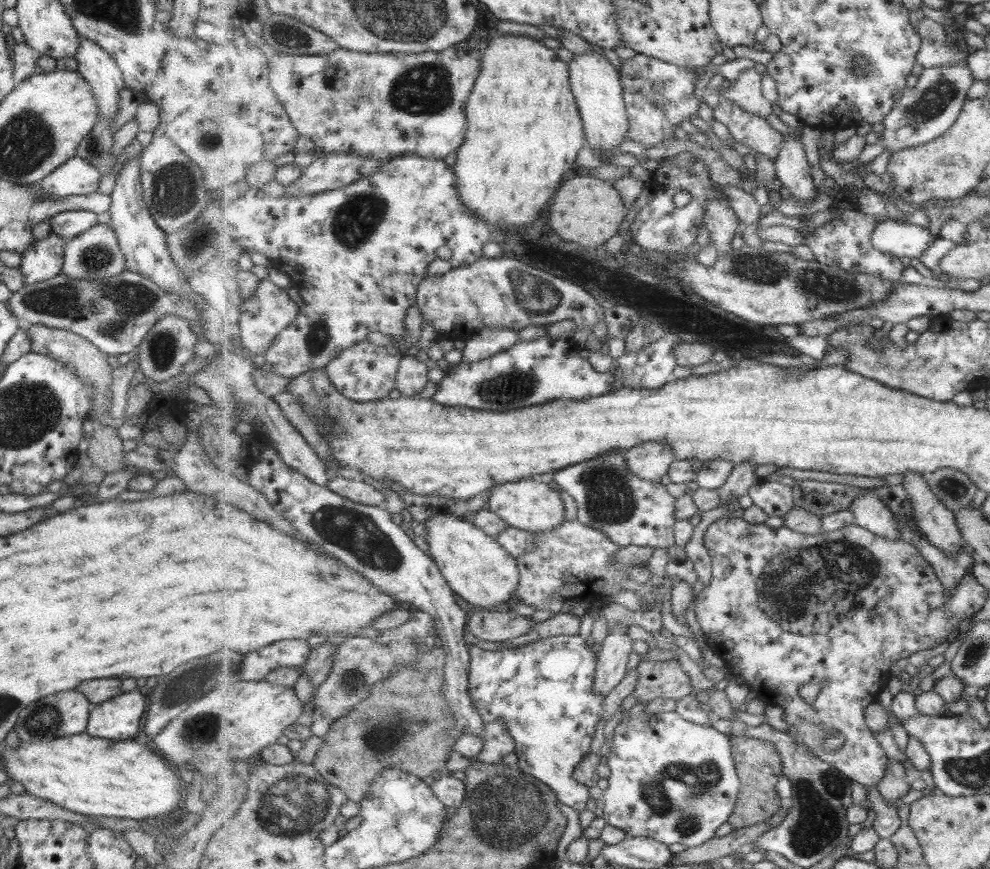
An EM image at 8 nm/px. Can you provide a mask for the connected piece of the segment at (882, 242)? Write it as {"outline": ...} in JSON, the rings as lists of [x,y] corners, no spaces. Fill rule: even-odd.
{"outline":[[[885,219],[875,227],[873,246],[883,254],[897,258],[918,259],[929,250],[936,236],[926,226],[905,224],[901,220]]]}

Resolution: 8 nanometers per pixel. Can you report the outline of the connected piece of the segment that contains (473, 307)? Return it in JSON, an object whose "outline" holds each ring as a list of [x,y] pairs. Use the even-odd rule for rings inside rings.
{"outline":[[[483,256],[474,264],[452,268],[442,276],[428,276],[419,285],[417,296],[423,323],[433,326],[440,338],[451,340],[461,336],[468,339],[489,327],[519,331],[531,325],[550,326],[563,320],[571,320],[573,331],[578,332],[604,320],[605,316],[604,306],[599,306],[585,288],[513,258]]]}

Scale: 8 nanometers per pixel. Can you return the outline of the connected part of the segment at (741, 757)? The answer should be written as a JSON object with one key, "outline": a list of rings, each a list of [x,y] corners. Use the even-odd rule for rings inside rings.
{"outline":[[[731,736],[731,754],[734,756],[735,766],[739,780],[743,787],[739,789],[737,805],[734,815],[728,822],[735,828],[748,827],[763,821],[769,821],[783,808],[783,802],[775,786],[783,775],[783,759],[777,751],[777,747],[769,741],[755,739],[749,736]]]}

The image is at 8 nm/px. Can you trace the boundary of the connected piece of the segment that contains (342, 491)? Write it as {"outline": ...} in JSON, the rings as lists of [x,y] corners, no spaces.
{"outline":[[[334,475],[328,481],[327,486],[333,492],[360,503],[380,507],[385,503],[385,494],[363,481],[347,480],[341,475]]]}

